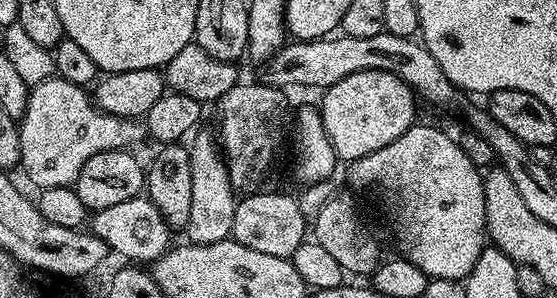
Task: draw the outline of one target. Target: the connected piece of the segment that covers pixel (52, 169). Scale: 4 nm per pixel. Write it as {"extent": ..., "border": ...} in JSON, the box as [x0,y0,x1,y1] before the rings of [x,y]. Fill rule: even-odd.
{"extent":[18,76,144,191],"border":[[[53,76],[33,83],[28,96],[28,108],[18,122],[20,136],[20,170],[39,191],[73,187],[80,168],[100,152],[124,150],[144,138],[137,121],[105,114],[88,93],[87,87],[68,84],[68,80]]]}

